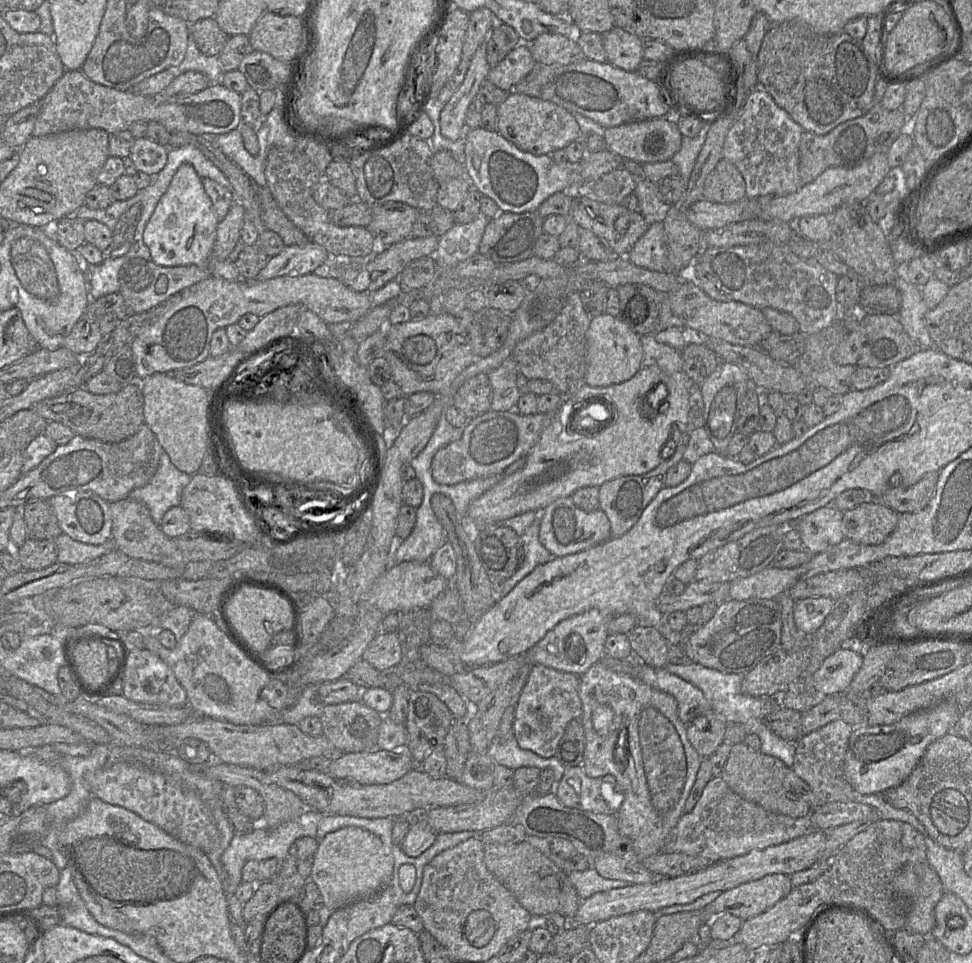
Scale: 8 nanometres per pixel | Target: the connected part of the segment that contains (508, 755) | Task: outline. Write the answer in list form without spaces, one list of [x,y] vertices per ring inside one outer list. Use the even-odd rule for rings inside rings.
[[[497,735],[490,744],[487,755],[497,764],[512,770],[520,767],[536,767],[540,770],[550,768],[554,772],[554,780],[551,792],[555,792],[557,784],[560,782],[565,767],[553,756],[549,758],[541,757],[530,750],[522,749],[514,735],[507,740],[498,740]]]

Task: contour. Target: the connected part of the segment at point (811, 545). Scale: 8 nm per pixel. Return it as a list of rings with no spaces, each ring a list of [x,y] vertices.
[[[833,505],[821,507],[794,522],[805,549],[812,555],[826,551],[845,539],[843,512]]]

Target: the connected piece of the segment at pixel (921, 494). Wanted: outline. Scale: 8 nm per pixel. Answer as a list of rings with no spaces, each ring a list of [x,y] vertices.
[[[939,472],[926,473],[916,484],[909,487],[889,488],[874,500],[898,514],[918,512],[924,509],[933,498],[938,477]]]

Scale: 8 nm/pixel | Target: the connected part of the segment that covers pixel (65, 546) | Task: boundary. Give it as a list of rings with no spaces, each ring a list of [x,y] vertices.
[[[64,533],[55,539],[55,543],[58,549],[57,562],[70,565],[92,561],[116,549],[113,542],[101,545],[85,544]]]

